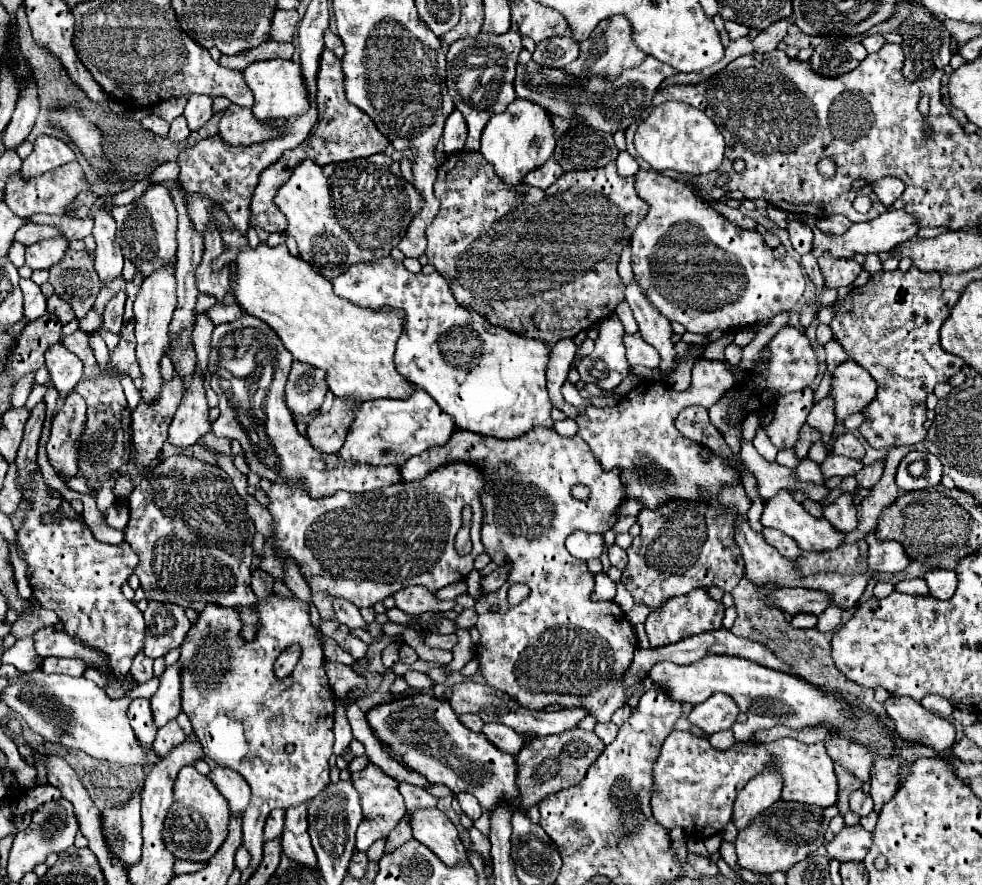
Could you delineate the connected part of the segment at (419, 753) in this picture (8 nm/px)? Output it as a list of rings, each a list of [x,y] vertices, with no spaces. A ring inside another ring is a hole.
[[[410,694],[374,706],[366,712],[366,720],[380,742],[388,744],[396,758],[410,770],[426,776],[430,784],[446,784],[454,794],[474,794],[484,812],[492,810],[500,800],[510,800],[518,806],[514,756],[494,748],[480,732],[470,732],[458,714],[450,710],[448,700],[430,694]]]

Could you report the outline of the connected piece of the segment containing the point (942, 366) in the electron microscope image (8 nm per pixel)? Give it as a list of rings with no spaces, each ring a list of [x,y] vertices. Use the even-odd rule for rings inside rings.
[[[910,268],[908,272],[876,272],[864,286],[850,290],[842,298],[840,308],[830,324],[834,338],[846,348],[850,358],[864,366],[878,382],[878,394],[864,410],[866,420],[860,426],[860,434],[874,448],[916,444],[924,440],[926,430],[922,428],[922,424],[926,420],[926,396],[932,394],[938,382],[948,382],[948,378],[960,372],[960,368],[964,366],[962,358],[952,356],[940,348],[938,330],[950,314],[948,306],[940,300],[940,294],[942,288],[938,272],[920,272],[916,268]]]

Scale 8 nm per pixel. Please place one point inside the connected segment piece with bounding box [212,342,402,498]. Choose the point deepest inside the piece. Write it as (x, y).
(274, 449)

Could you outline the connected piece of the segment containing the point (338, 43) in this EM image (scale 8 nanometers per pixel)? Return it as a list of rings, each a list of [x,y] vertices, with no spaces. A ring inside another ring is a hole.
[[[328,29],[324,34],[324,44],[326,48],[332,50],[338,58],[342,59],[345,54],[345,47],[338,35],[333,34]]]

